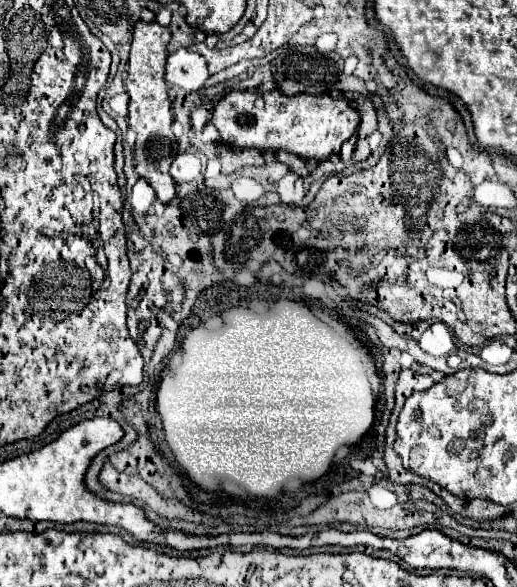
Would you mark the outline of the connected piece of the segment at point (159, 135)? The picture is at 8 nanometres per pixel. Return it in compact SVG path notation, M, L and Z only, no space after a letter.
M136 22L130 60L128 60L128 78L126 78L126 90L130 94L128 126L136 132L136 146L134 146L136 172L140 178L148 180L148 184L154 188L154 192L162 204L168 204L176 192L174 190L176 184L174 184L168 168L178 154L176 136L172 134L172 128L170 128L172 112L170 112L168 86L164 80L168 42L170 42L168 28L160 26L158 22L150 22L150 24Z

